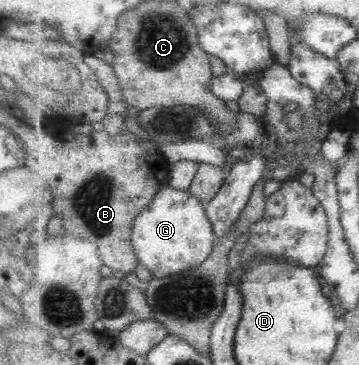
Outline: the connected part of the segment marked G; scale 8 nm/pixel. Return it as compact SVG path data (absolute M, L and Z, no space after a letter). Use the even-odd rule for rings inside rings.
M167 185L154 201L135 219L133 245L140 266L147 268L153 278L165 279L204 263L214 251L218 240L208 219L203 201L193 194Z

